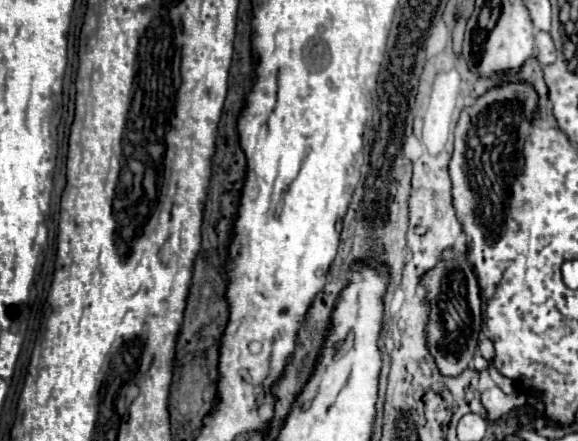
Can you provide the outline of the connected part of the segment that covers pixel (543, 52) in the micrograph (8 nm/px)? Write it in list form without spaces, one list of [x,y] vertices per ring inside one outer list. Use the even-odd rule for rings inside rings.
[[[538,32],[536,34],[536,58],[540,60],[540,64],[552,64],[556,60],[556,52],[554,52],[554,42],[550,40],[548,32]]]

